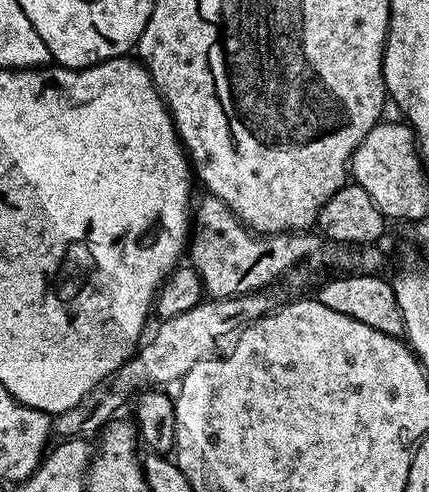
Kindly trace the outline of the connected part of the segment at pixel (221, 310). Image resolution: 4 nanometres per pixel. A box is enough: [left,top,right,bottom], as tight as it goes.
[54,290,277,438]

